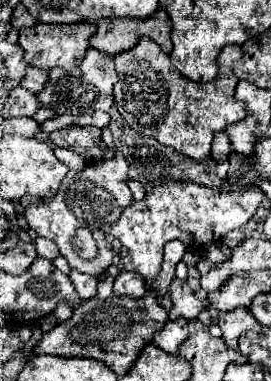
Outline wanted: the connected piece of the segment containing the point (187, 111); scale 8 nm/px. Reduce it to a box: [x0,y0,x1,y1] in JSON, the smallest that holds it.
[113,38,247,162]

